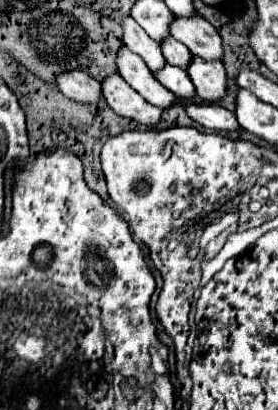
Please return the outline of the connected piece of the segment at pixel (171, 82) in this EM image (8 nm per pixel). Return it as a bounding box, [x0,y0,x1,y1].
[152,65,196,99]

